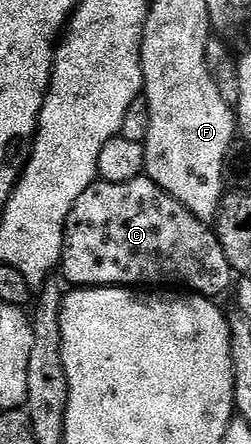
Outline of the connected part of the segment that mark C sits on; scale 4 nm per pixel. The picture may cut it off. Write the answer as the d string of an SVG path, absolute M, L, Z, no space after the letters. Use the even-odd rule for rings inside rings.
M146 175L129 179L129 183L96 180L73 203L61 277L71 287L180 285L180 290L212 299L219 299L233 285L233 270L214 228L181 207Z

